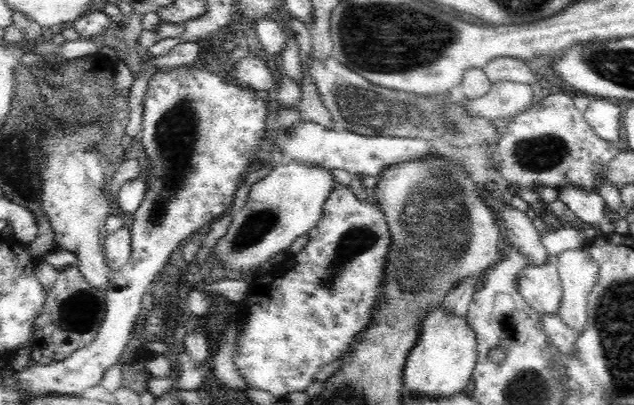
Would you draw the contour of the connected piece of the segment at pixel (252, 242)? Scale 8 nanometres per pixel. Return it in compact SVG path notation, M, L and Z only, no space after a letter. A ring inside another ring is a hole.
M295 160L285 161L250 187L247 203L232 216L226 234L217 240L208 256L212 255L218 268L239 276L241 270L253 270L250 275L255 277L263 272L263 262L269 262L279 252L288 252L295 238L301 240L303 234L318 225L323 204L329 194L333 194L337 183L329 168Z

